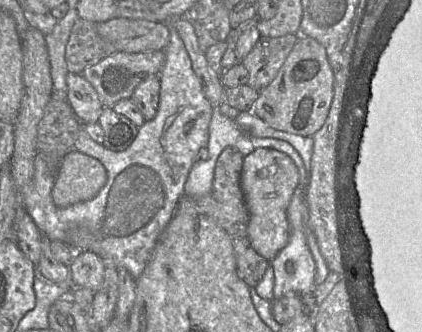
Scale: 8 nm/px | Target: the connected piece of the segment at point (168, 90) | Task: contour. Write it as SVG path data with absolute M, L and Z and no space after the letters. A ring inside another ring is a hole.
M169 25L169 29L170 41L164 49L165 63L159 73L158 110L152 120L139 127L133 143L124 151L112 151L90 138L81 124L73 151L91 156L104 165L107 182L98 194L88 201L57 207L52 199L57 172L49 169L40 152L34 159L33 182L23 194L24 210L51 242L67 242L68 230L84 226L117 268L126 268L136 280L143 273L179 200L185 196L185 182L197 153L208 144L208 128L214 108L203 94L182 39L172 26Z

